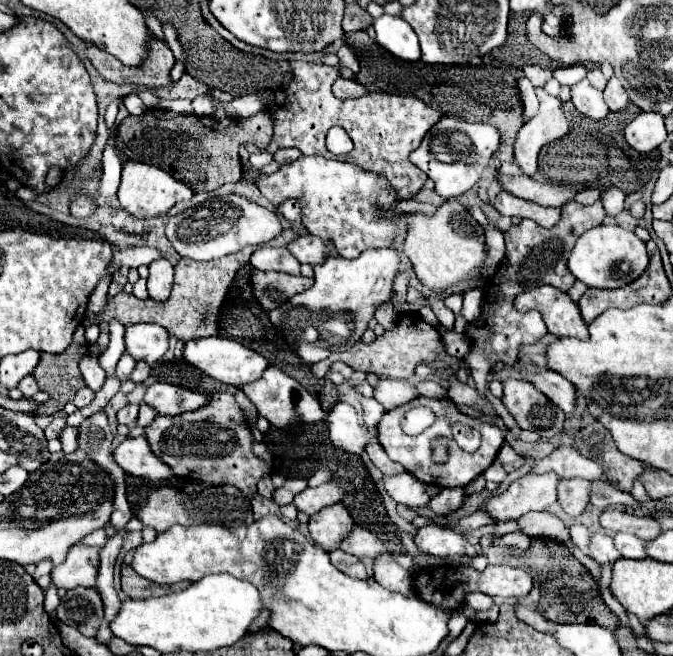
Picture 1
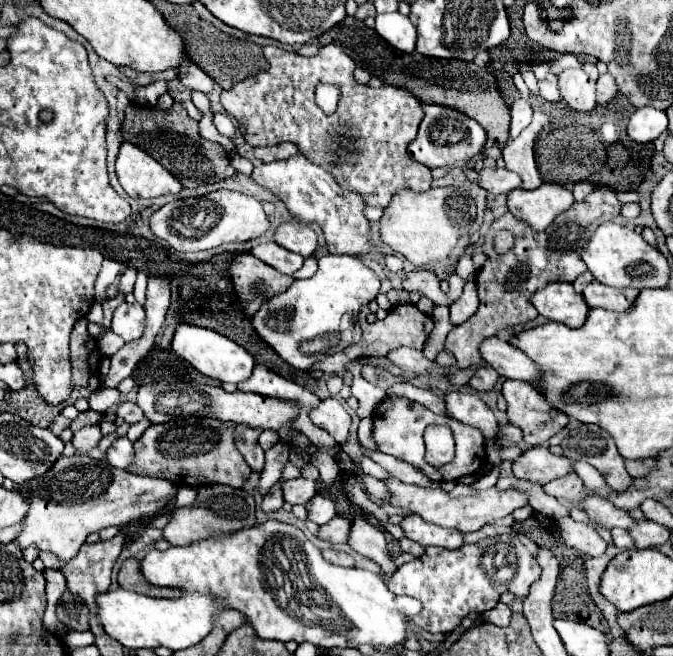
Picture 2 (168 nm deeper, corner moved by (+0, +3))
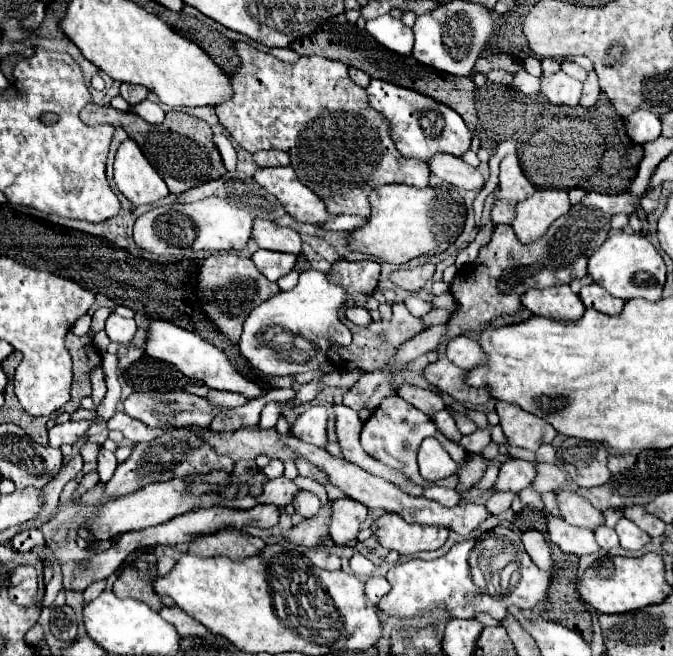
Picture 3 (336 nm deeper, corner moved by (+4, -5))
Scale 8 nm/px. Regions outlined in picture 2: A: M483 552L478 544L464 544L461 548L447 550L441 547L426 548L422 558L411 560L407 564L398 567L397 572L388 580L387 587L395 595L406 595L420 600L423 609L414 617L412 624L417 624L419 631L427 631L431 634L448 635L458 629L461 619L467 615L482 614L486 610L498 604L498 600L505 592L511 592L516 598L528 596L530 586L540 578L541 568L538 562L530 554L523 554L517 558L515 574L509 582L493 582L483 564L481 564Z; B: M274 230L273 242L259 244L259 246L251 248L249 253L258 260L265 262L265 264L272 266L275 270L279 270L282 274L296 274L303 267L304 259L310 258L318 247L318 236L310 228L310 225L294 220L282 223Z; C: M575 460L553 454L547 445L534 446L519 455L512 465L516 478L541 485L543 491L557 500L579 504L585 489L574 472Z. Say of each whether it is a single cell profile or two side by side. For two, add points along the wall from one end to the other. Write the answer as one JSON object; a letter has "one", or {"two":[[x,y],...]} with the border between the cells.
{"A":"one","B":{"two":[[274,242],[300,254],[304,258]]},"C":{"two":[[573,472],[570,471],[565,475],[551,479],[542,486]]}}

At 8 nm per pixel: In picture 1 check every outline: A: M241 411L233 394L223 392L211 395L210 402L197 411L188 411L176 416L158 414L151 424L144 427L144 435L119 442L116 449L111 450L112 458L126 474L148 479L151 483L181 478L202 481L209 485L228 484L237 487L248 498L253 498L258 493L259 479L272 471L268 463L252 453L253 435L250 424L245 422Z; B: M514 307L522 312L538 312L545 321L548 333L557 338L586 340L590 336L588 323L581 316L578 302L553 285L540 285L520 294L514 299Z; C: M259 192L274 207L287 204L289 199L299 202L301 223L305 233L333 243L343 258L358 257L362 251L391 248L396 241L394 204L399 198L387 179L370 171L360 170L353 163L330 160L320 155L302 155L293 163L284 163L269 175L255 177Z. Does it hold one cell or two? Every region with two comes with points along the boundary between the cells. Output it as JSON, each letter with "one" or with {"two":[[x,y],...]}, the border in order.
{"A":{"two":[[144,435],[149,449],[176,477]]},"B":"one","C":"one"}

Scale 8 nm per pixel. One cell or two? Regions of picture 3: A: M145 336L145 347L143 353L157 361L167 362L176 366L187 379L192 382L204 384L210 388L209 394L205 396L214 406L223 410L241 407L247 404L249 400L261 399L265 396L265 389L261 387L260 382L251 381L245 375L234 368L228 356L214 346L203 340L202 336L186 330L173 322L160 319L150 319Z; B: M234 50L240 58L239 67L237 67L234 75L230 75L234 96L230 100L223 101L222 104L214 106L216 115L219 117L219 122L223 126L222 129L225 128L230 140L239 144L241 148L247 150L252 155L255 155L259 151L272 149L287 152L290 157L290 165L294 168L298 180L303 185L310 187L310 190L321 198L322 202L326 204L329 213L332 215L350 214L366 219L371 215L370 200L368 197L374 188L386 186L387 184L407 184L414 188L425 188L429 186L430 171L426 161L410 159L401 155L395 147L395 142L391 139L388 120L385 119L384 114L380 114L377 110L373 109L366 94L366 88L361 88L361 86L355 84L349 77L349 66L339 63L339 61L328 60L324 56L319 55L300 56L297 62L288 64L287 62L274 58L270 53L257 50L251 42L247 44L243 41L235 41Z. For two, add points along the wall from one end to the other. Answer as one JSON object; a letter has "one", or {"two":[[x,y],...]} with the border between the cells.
{"A":{"two":[[210,389],[235,391],[241,393],[248,400]]},"B":"one"}

